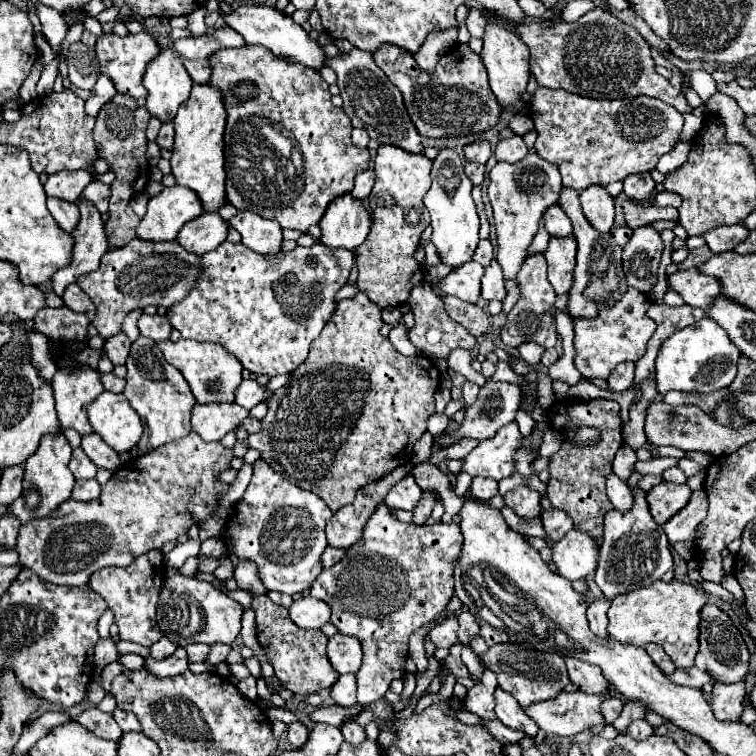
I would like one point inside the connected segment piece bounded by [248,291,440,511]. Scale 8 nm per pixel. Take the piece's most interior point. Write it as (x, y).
(351, 413)

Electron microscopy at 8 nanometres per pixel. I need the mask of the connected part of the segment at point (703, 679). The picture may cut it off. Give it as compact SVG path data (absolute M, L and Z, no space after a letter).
M688 667L688 669L676 669L670 679L676 685L688 685L688 687L696 687L702 689L706 683L716 683L714 677L710 677L710 673L698 669L698 667Z

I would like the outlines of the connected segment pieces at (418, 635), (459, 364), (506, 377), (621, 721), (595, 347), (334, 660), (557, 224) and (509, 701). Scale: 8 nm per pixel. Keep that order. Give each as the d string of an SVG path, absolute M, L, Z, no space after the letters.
M430 621L422 627L418 627L412 637L410 637L410 649L408 649L408 657L414 661L416 665L416 673L414 675L422 675L428 669L428 659L426 659L426 647L424 647L424 637L426 633L430 633L438 623Z
M454 349L450 353L450 359L448 359L448 367L460 375L464 375L468 381L476 383L476 385L482 385L486 383L486 377L482 373L476 373L472 367L470 367L470 361L472 361L472 355L470 351L466 349Z
M499 360L496 369L498 369L498 371L495 371L494 375L491 377L492 381L506 381L509 383L516 383L516 385L520 383L520 377L512 371L506 362Z
M628 701L624 703L624 709L620 713L620 717L612 723L612 727L618 731L618 735L624 735L628 725L636 719L644 719L644 711L646 711L646 705L640 703L640 701Z
M630 287L620 301L616 301L610 309L602 309L598 317L578 317L578 321L574 321L574 365L582 377L606 379L618 363L636 363L646 353L646 345L656 333L656 323L646 313L650 305L652 301L644 293Z
M336 633L328 639L328 659L336 673L358 673L362 663L362 647L356 637Z
M552 205L544 213L544 219L546 219L546 229L552 237L572 237L574 229L570 225L570 217L566 217L566 213L558 205Z
M496 687L494 699L496 699L496 715L504 725L524 731L528 737L534 737L538 733L538 725L534 725L534 721L526 717L524 709L518 705L518 701L514 701L514 697L510 697L510 693Z

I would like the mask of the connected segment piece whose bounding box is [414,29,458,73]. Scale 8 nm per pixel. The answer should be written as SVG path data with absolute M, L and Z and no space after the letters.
M446 29L440 33L430 33L430 37L424 41L422 49L414 55L416 63L420 65L422 71L432 73L440 61L440 57L446 53L446 49L456 43L458 29Z

